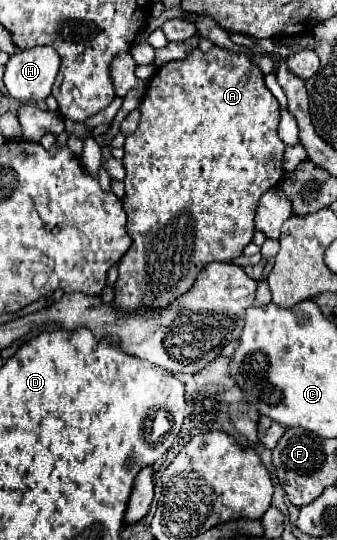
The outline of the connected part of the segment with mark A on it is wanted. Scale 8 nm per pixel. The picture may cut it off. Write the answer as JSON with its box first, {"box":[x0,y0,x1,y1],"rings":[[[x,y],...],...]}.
{"box":[113,46,285,314],"rings":[[[213,46],[207,54],[203,54],[199,48],[195,48],[185,60],[175,60],[159,68],[159,72],[151,78],[149,90],[139,106],[141,110],[141,122],[137,130],[125,138],[125,156],[123,156],[123,166],[125,166],[125,198],[123,198],[123,210],[127,212],[127,232],[133,240],[131,248],[127,254],[119,260],[119,278],[113,286],[113,306],[115,310],[123,314],[147,314],[155,310],[165,310],[171,306],[177,298],[187,294],[197,280],[199,272],[205,268],[205,264],[211,262],[231,262],[243,254],[243,248],[253,240],[253,216],[257,202],[261,194],[271,190],[283,180],[283,150],[285,144],[277,136],[277,124],[279,124],[279,102],[269,94],[265,82],[263,82],[263,72],[251,64],[251,60],[245,54],[233,54],[229,50],[223,50],[219,46]]]}

